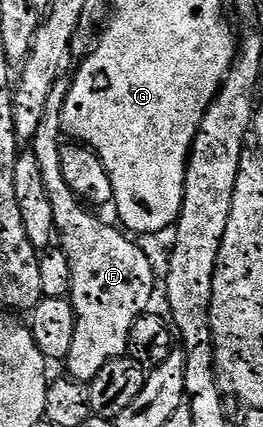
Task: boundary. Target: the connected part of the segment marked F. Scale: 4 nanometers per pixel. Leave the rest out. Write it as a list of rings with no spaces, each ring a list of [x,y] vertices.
[[[49,110],[40,117],[37,128],[37,164],[36,167],[45,179],[45,191],[49,193],[49,201],[53,207],[53,227],[59,233],[60,247],[69,256],[69,264],[73,267],[73,286],[71,303],[77,312],[77,333],[75,342],[67,357],[68,375],[78,382],[96,381],[102,370],[113,360],[120,360],[130,351],[133,339],[133,327],[140,316],[146,315],[149,303],[153,300],[153,287],[157,284],[157,276],[153,273],[153,264],[149,256],[120,227],[112,228],[104,224],[97,216],[88,212],[86,205],[78,199],[76,193],[69,189],[64,181],[61,165],[62,145],[57,145],[57,136],[53,131],[59,128],[59,116],[56,111]]]

